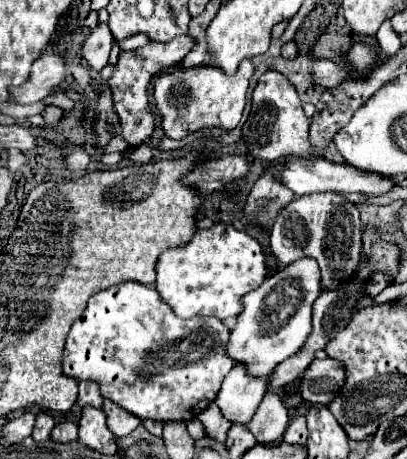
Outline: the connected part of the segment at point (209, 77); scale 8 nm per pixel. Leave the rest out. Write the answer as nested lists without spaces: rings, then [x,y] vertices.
[[[242,60],[234,76],[224,76],[216,66],[196,66],[184,70],[182,66],[162,72],[154,80],[154,106],[162,120],[162,130],[168,138],[184,138],[188,132],[196,132],[206,126],[222,126],[232,130],[242,116],[248,82],[254,74],[254,62]]]

